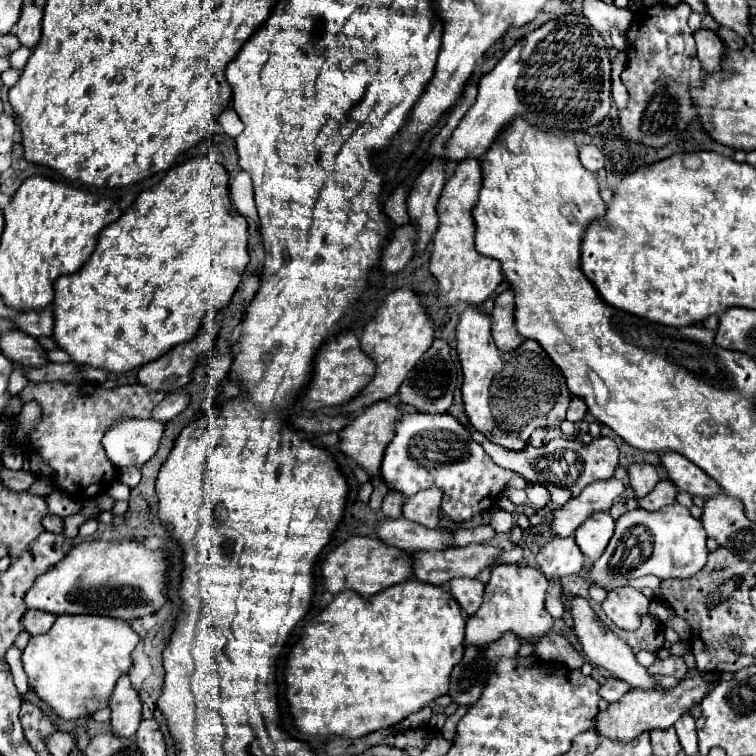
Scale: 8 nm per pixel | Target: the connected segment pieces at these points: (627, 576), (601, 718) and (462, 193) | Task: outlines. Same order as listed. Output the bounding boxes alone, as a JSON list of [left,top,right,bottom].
[[591,504,707,588],[595,674,713,742],[429,158,503,308]]

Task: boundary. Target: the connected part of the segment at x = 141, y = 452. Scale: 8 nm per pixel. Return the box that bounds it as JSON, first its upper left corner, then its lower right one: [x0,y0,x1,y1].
[103,418,163,468]

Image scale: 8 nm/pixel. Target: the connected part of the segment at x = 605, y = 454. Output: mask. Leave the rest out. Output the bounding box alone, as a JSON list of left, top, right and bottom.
[483,438,619,508]

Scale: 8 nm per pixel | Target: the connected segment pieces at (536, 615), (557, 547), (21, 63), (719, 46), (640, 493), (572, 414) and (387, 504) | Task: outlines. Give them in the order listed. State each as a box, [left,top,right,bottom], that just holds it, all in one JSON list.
[[465,564,553,646],[535,538,585,578],[9,48,31,70],[693,30,725,74],[627,464,659,498],[565,398,587,422],[381,492,403,518]]

